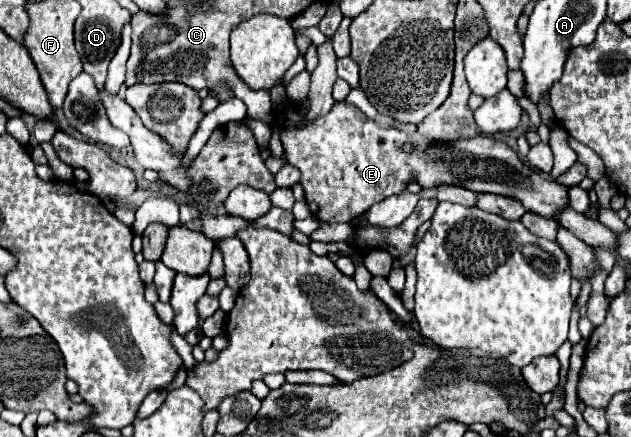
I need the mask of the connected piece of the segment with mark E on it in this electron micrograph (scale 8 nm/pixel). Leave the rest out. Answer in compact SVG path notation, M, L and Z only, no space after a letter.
M285 100L279 112L275 114L275 124L277 122L281 130L281 142L285 148L285 160L287 164L299 168L303 190L305 190L305 184L309 186L309 200L305 198L305 202L313 218L319 222L351 222L353 218L369 210L373 204L377 204L379 200L391 194L403 192L409 182L417 182L421 188L455 184L455 186L463 186L479 194L489 192L489 194L511 196L519 200L529 212L535 212L547 218L555 218L555 212L569 204L565 186L525 166L505 142L495 140L493 136L477 134L473 138L459 138L453 142L435 142L419 132L407 134L395 126L383 128L375 120L367 118L357 106L347 104L347 102L335 102L327 114L317 116L313 122L301 124L301 122L295 122L295 104Z

